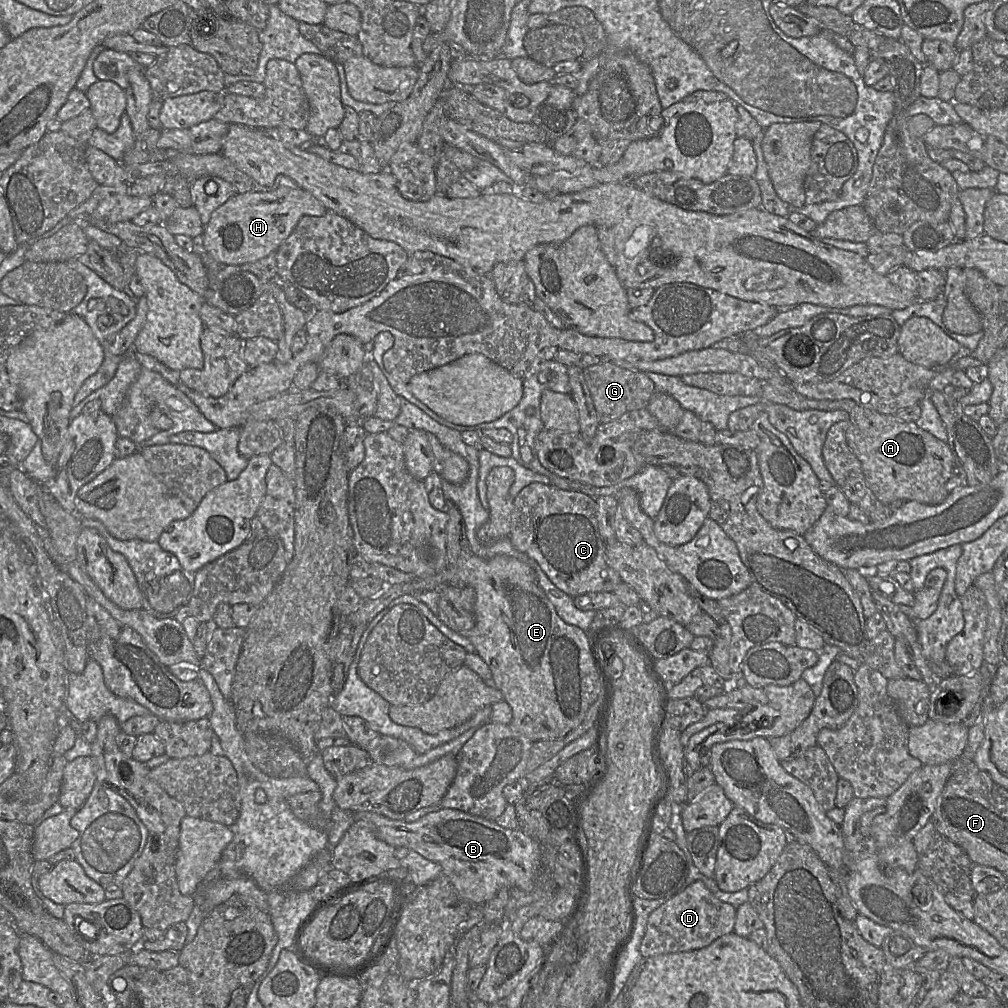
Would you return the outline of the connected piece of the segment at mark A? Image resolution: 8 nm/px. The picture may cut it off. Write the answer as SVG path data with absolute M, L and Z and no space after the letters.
M745 332L739 337L748 347L749 355L769 372L769 378L762 383L759 394L763 402L786 405L797 411L844 410L849 414L849 427L845 434L847 445L860 461L866 483L881 503L888 507L905 501L937 505L947 498L946 483L955 466L955 458L947 442L919 428L916 422L905 422L895 415L868 410L851 399L815 400L800 395L761 350L756 332Z

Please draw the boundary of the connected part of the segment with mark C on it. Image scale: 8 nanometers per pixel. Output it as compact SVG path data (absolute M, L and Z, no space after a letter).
M538 482L527 485L514 499L509 538L516 550L533 558L549 580L572 598L588 593L614 592L622 582L619 574L606 562L606 542L599 532L596 498L582 492Z

